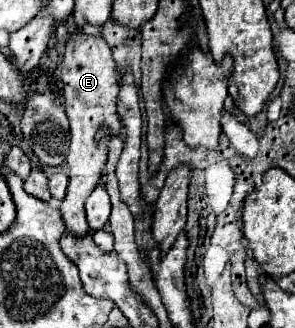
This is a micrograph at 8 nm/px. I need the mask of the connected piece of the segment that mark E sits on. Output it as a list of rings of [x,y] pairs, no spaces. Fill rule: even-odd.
[[[86,24],[82,27],[83,33],[72,33],[66,39],[64,59],[62,59],[62,83],[64,83],[64,101],[66,113],[70,119],[70,151],[66,157],[70,169],[70,183],[66,199],[62,201],[62,219],[64,225],[76,233],[84,235],[88,231],[84,201],[94,191],[102,177],[102,169],[106,163],[106,143],[96,143],[96,133],[102,125],[108,125],[112,131],[120,133],[120,117],[116,113],[116,99],[118,99],[118,71],[112,59],[112,51],[102,37],[102,27]]]

